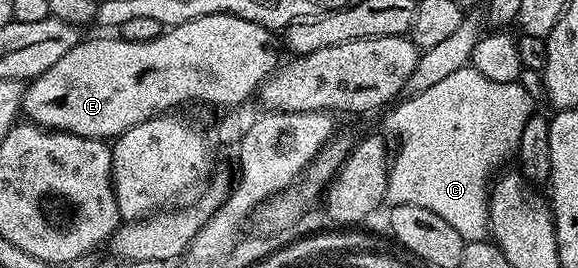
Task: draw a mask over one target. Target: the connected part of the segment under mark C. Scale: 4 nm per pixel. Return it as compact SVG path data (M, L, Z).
M449 73L449 77L437 81L437 85L404 98L404 103L396 102L386 112L387 127L399 138L399 148L396 151L394 148L393 158L389 163L386 202L429 209L437 213L441 221L453 225L453 229L457 229L457 233L461 233L467 243L481 243L489 235L489 184L500 170L498 167L511 154L512 158L518 152L521 132L525 130L525 121L529 121L533 107L531 95L523 87L514 87L511 83L495 83L492 87L466 87L459 81L460 73Z

